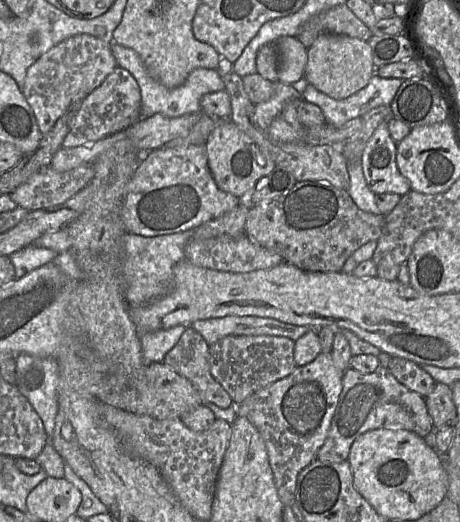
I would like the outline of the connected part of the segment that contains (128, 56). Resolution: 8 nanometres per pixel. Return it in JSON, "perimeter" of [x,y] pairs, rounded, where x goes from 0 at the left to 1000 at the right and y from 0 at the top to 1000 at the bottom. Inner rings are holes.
{"perimeter":[[[243,82],[243,102],[257,125],[278,134],[300,159],[304,169],[304,226],[330,224],[337,218],[354,218],[365,224],[389,224],[437,211],[435,192],[452,178],[487,170],[483,146],[467,132],[428,130],[420,134],[404,153],[380,169],[367,169],[330,149],[300,102],[283,92]]]}

